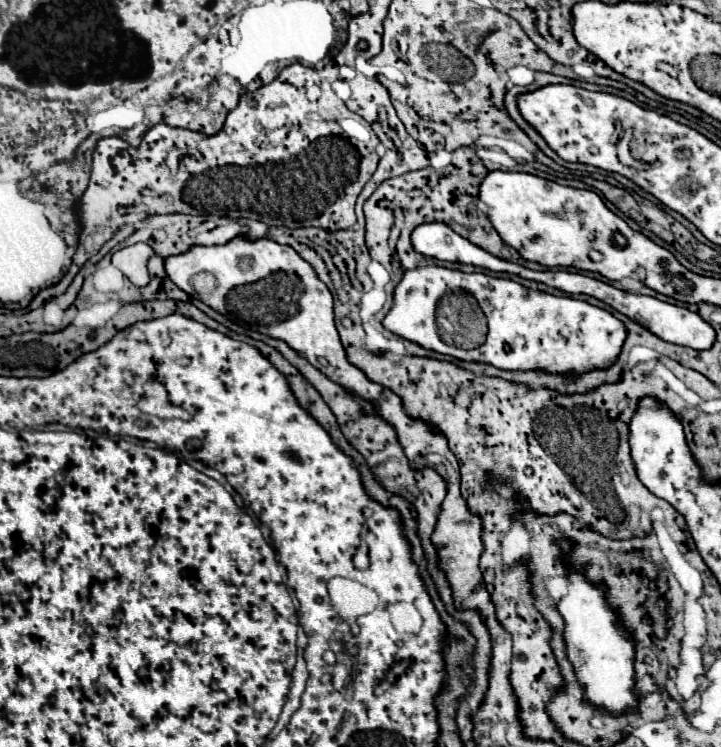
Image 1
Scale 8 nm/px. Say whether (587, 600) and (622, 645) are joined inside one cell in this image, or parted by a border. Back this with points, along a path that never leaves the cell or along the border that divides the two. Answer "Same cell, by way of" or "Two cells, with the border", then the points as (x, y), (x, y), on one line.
Same cell, by way of (603, 625)

